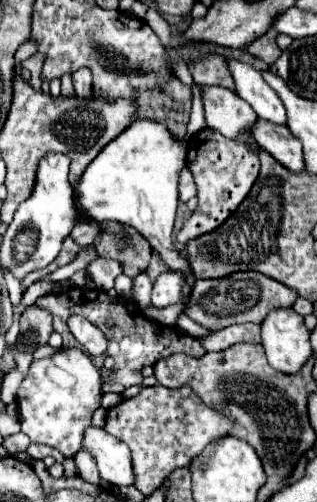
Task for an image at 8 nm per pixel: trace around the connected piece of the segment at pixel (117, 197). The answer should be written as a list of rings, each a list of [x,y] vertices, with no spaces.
[[[134,117],[132,123],[122,131],[116,139],[112,139],[98,157],[86,167],[78,187],[76,187],[76,203],[82,207],[92,219],[96,221],[118,221],[128,227],[134,227],[150,245],[156,249],[162,259],[168,263],[168,267],[174,271],[184,271],[186,285],[184,285],[184,297],[180,303],[172,307],[146,307],[142,313],[160,325],[174,327],[176,317],[182,313],[188,291],[194,283],[194,277],[190,275],[188,261],[184,261],[178,251],[174,251],[172,241],[172,229],[176,219],[176,207],[178,207],[178,187],[170,179],[180,179],[180,171],[186,165],[186,139],[174,137],[174,133],[168,129],[166,123],[154,121],[154,119],[142,119]]]

